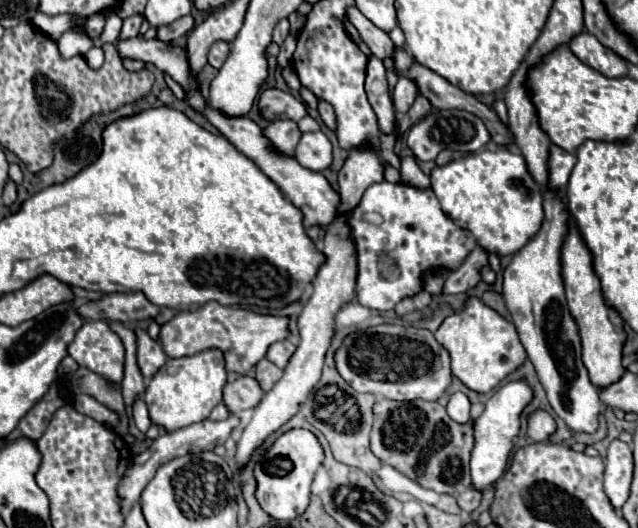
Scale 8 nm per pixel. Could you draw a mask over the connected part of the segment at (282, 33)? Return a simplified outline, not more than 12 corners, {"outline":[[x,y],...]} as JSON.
{"outline":[[288,19],[274,27],[274,43],[282,45],[290,33]]}

